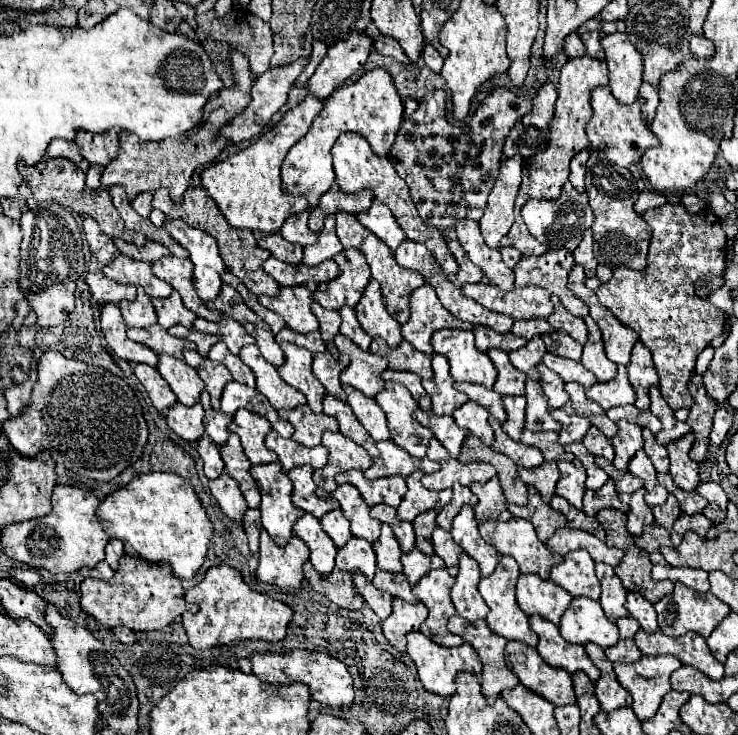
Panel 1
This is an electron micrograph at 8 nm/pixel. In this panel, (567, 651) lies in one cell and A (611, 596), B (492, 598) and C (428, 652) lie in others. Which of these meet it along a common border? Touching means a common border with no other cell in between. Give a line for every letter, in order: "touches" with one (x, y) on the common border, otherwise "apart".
A: apart
B: touches (533, 631)
C: apart

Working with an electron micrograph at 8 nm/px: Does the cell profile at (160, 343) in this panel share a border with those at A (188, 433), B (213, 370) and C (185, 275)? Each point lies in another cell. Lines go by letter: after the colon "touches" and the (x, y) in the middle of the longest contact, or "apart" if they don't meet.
A: apart
B: touches (185, 349)
C: apart

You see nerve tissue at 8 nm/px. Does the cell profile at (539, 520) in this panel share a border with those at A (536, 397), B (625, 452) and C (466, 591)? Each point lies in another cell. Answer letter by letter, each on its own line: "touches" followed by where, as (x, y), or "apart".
A: apart
B: apart
C: apart

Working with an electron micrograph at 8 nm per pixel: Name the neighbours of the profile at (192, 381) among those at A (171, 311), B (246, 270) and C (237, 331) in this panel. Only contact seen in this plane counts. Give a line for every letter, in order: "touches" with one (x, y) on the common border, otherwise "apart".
A: apart
B: apart
C: apart

